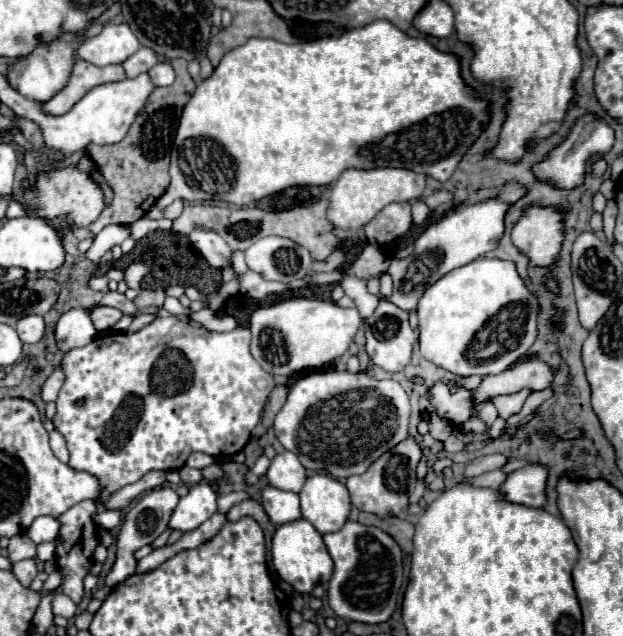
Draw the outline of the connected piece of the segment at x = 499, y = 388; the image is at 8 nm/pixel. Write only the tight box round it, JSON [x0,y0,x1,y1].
[474,362,552,402]

